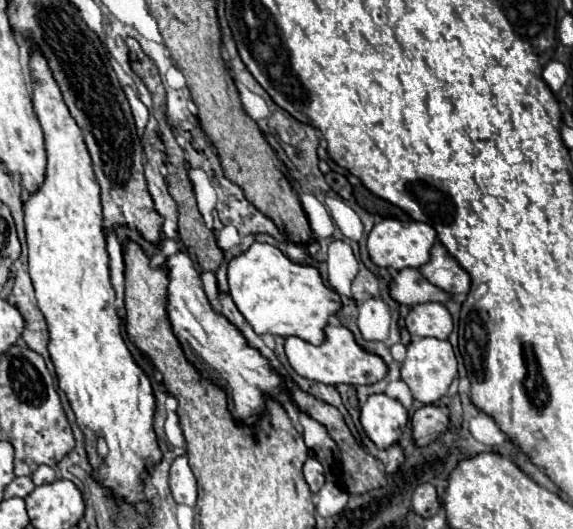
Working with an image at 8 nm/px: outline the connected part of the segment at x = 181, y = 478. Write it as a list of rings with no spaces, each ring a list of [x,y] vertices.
[[[181,455],[171,463],[169,471],[169,487],[177,503],[185,503],[193,507],[197,503],[197,481],[187,463],[187,457]]]

